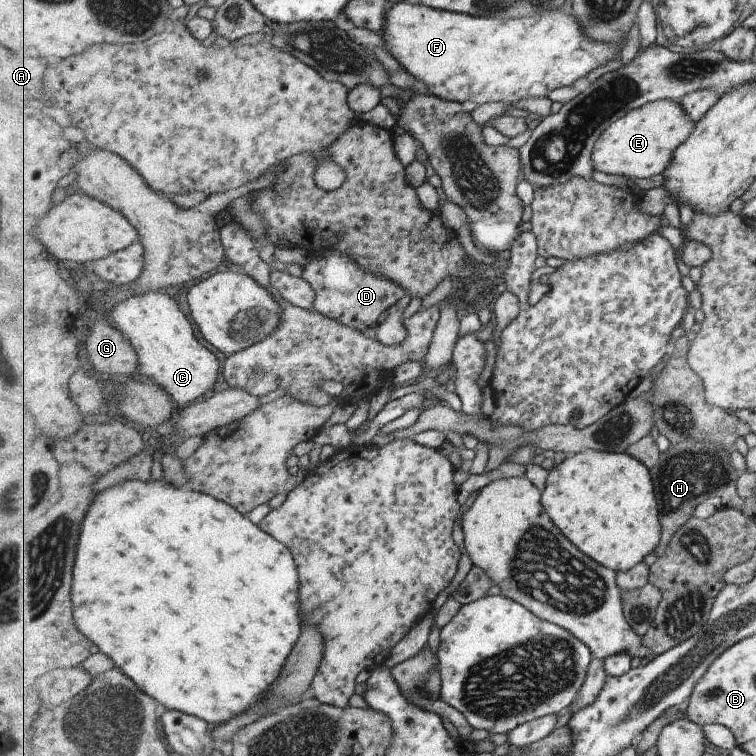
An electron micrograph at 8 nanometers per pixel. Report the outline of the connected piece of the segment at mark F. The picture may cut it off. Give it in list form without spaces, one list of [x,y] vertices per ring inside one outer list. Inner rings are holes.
[[[397,2],[391,5],[387,12],[387,24],[385,24],[385,31],[383,32],[385,37],[385,46],[387,50],[397,58],[397,62],[411,74],[415,76],[418,82],[424,90],[431,92],[437,97],[441,97],[446,101],[455,101],[458,103],[465,101],[473,101],[477,105],[485,104],[487,102],[500,102],[505,100],[505,102],[516,102],[521,100],[521,98],[541,98],[546,97],[551,94],[551,90],[555,88],[561,88],[563,86],[573,86],[579,78],[585,78],[589,72],[597,70],[599,66],[605,66],[607,62],[611,60],[617,60],[621,58],[621,41],[624,41],[624,36],[632,36],[635,34],[636,27],[634,26],[634,31],[625,31],[622,29],[620,31],[620,38],[617,44],[605,44],[605,42],[599,42],[595,38],[591,38],[587,34],[587,30],[583,28],[583,22],[579,22],[577,16],[573,14],[567,14],[565,10],[553,10],[553,12],[541,12],[539,16],[531,16],[531,18],[521,18],[521,20],[501,20],[501,18],[479,18],[478,16],[469,16],[468,14],[451,12],[448,10],[439,10],[430,6],[419,4],[409,4],[409,2]]]

